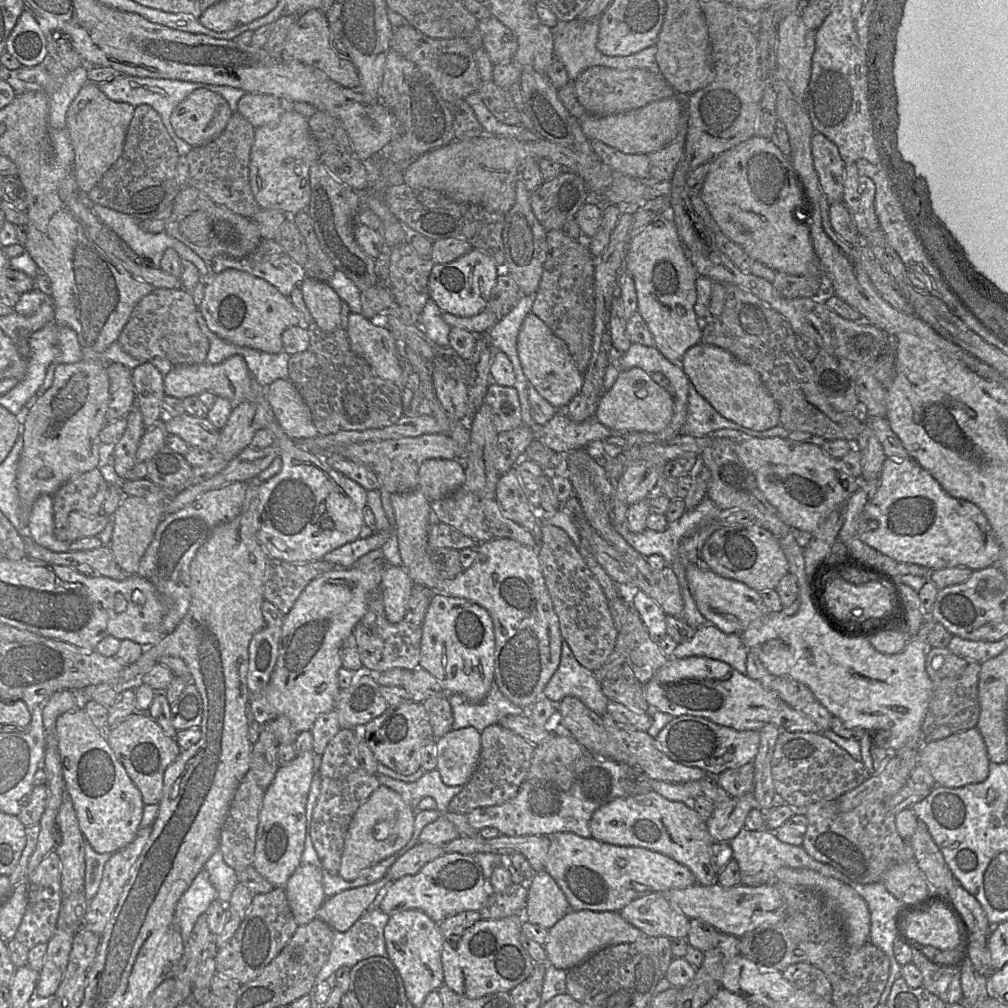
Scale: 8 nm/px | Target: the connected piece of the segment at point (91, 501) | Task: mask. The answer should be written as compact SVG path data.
M96 467L74 476L52 495L54 534L58 540L67 541L68 516L71 512L88 515L102 513L108 486Z

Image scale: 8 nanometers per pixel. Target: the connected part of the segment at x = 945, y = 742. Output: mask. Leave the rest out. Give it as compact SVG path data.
M974 727L941 740L924 743L918 752L918 763L929 770L936 785L959 788L983 782L989 774L990 759L984 739Z

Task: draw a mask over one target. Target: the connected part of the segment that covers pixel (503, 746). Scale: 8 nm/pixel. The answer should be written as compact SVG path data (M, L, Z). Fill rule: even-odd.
M493 724L481 732L481 750L477 767L461 791L451 800L448 812L468 814L474 809L501 805L519 791L528 774L535 746L520 735Z

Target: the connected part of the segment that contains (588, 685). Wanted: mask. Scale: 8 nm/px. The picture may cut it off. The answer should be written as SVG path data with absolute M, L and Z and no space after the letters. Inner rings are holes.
M563 640L559 666L545 686L542 697L558 705L566 696L578 698L597 715L607 713L609 700L602 691L601 682L576 660Z

